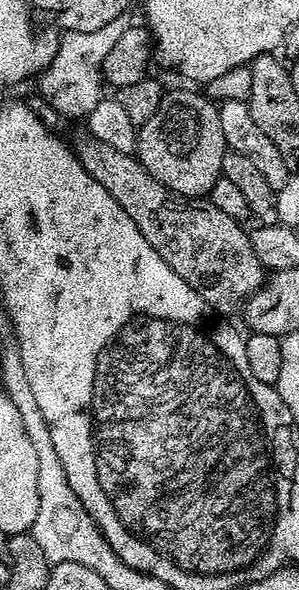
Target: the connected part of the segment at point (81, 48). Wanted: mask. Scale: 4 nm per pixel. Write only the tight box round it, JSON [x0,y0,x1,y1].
[38,16,129,118]

